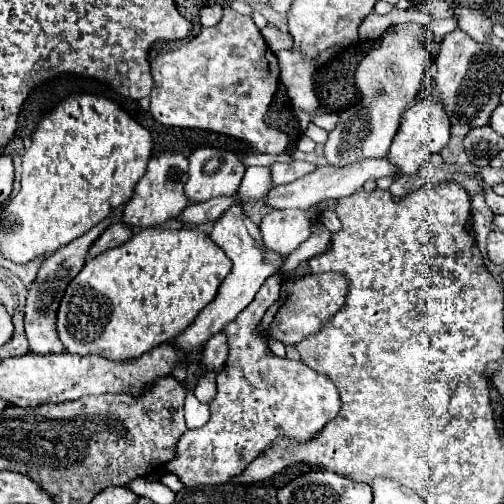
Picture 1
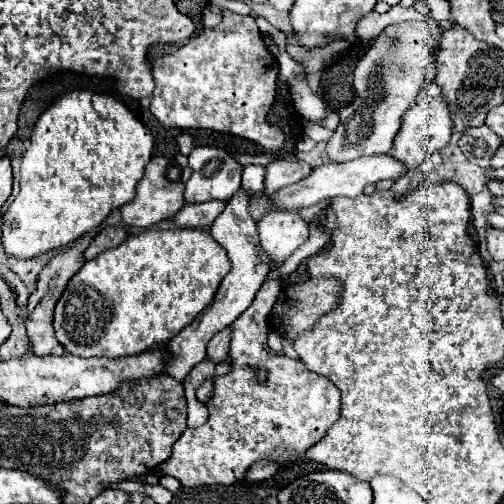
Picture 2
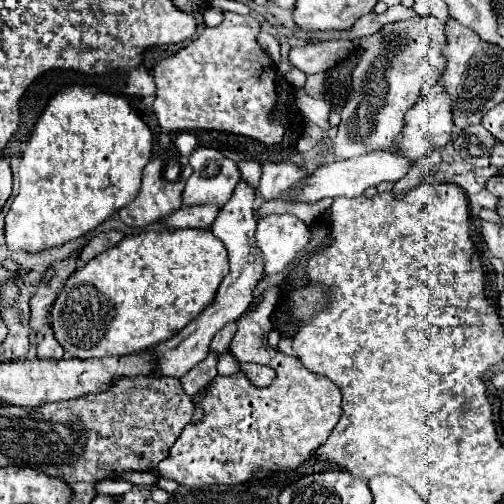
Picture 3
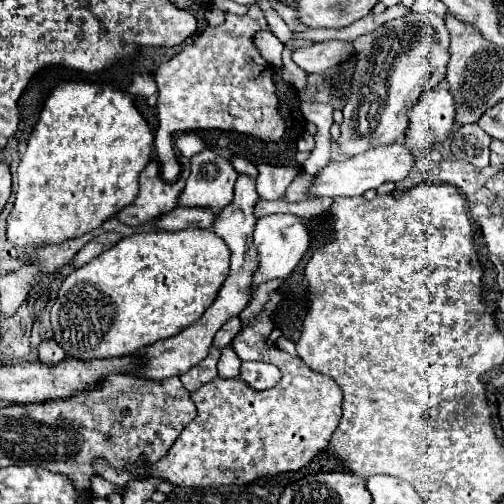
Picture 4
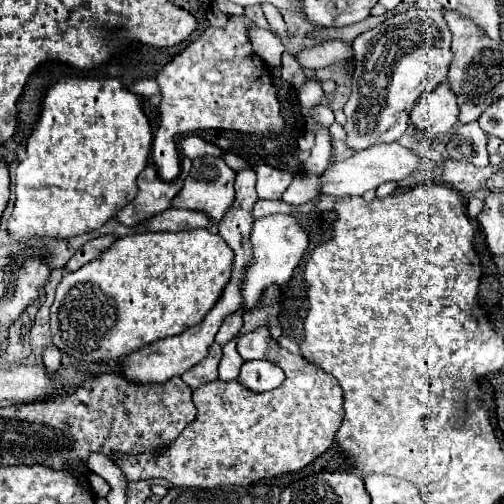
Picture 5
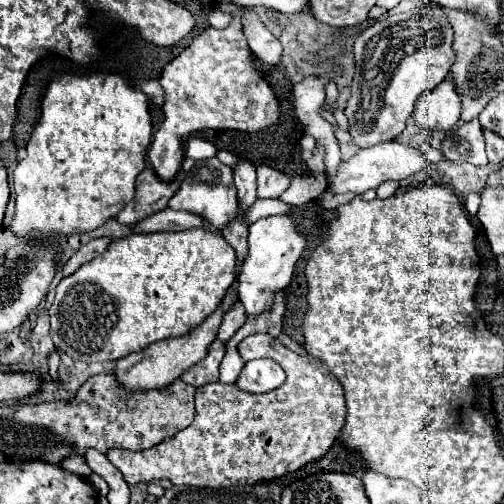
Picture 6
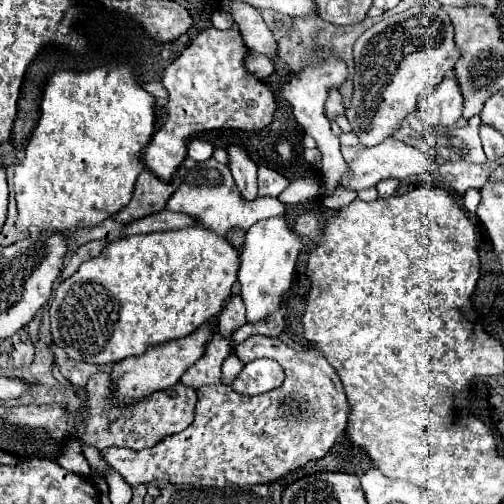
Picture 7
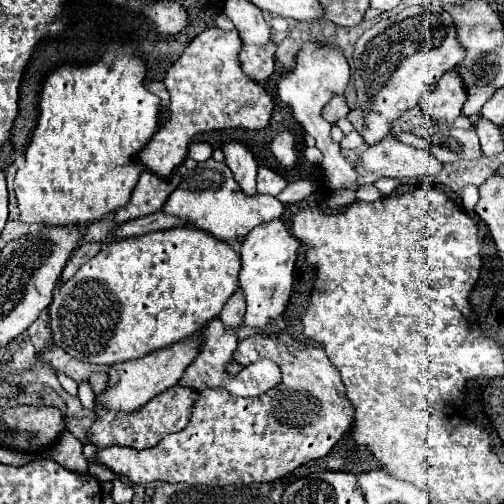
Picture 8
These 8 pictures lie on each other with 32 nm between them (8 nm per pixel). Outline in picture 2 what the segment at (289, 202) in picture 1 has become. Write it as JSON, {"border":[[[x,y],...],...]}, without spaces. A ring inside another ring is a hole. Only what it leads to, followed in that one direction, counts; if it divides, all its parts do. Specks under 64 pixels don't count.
{"border":[[[384,154],[384,156],[362,156],[360,160],[352,160],[348,164],[324,164],[324,166],[318,166],[314,168],[314,172],[286,188],[280,188],[278,192],[274,192],[270,196],[270,202],[280,206],[280,208],[306,208],[306,206],[312,206],[312,204],[318,204],[322,200],[328,200],[328,198],[336,198],[336,196],[358,196],[362,194],[362,188],[370,182],[378,182],[378,180],[384,180],[384,178],[390,178],[390,180],[396,180],[404,174],[404,168],[400,168],[400,162],[398,160],[392,160],[392,156]]]}

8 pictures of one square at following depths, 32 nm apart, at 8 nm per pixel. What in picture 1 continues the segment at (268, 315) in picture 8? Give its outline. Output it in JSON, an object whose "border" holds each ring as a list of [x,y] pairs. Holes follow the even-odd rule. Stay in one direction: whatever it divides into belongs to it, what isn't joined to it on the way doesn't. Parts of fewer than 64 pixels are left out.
{"border":[[[272,210],[262,218],[260,230],[266,246],[286,256],[310,238],[312,224],[306,210]]]}

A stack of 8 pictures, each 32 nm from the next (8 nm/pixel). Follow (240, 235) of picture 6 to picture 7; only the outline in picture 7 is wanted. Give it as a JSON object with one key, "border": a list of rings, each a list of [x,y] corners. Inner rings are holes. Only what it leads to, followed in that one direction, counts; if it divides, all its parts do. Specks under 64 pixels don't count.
{"border":[[[232,228],[232,232],[228,232],[228,242],[238,250],[238,252],[242,252],[242,248],[244,248],[244,238],[246,238],[246,232],[242,230],[242,228]]]}

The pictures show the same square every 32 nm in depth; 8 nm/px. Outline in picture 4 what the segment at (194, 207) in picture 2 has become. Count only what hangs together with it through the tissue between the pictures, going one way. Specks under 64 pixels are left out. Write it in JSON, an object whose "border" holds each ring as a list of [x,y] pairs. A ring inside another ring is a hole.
{"border":[[[174,208],[170,214],[156,220],[156,226],[164,230],[186,230],[186,228],[210,228],[214,212],[210,208]]]}

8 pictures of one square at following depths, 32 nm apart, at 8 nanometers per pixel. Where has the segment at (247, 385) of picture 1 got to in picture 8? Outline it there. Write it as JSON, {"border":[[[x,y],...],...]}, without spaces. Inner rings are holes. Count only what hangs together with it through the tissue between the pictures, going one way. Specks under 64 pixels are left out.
{"border":[[[250,336],[246,340],[242,340],[238,344],[238,348],[234,350],[234,358],[246,366],[246,364],[252,364],[254,360],[260,360],[260,358],[270,358],[274,360],[280,368],[282,368],[282,382],[278,388],[270,390],[268,396],[264,398],[238,398],[230,392],[226,392],[224,388],[204,388],[198,392],[198,400],[194,404],[194,410],[192,410],[192,420],[188,424],[188,428],[184,428],[182,432],[178,434],[168,434],[164,436],[164,440],[160,440],[160,444],[156,444],[154,448],[146,448],[146,450],[134,450],[134,448],[124,448],[124,446],[108,446],[108,448],[102,448],[98,450],[98,460],[102,464],[106,464],[108,468],[112,468],[116,474],[124,474],[132,484],[150,484],[154,480],[160,480],[160,482],[186,482],[186,484],[204,484],[204,486],[228,486],[228,484],[256,484],[256,482],[274,482],[278,478],[284,478],[286,474],[290,474],[292,470],[296,470],[298,466],[310,462],[310,460],[316,460],[316,458],[324,458],[332,446],[348,432],[350,424],[352,424],[352,404],[350,400],[346,398],[346,392],[344,392],[344,384],[340,380],[340,374],[336,372],[336,368],[332,368],[330,360],[324,356],[324,352],[320,348],[306,348],[306,350],[296,350],[296,348],[290,348],[286,344],[282,344],[278,338],[268,338],[268,336]]]}

